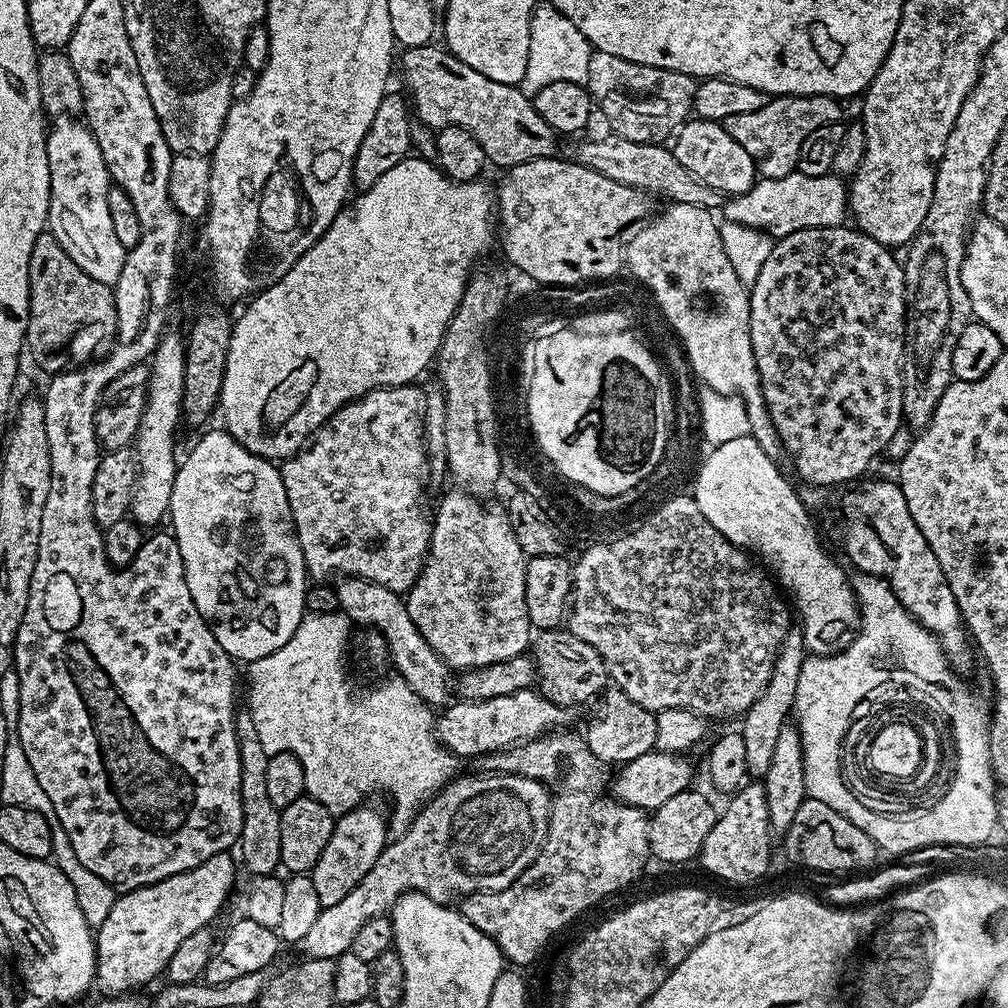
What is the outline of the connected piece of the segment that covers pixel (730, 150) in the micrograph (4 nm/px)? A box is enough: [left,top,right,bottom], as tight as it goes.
[670,118,758,198]

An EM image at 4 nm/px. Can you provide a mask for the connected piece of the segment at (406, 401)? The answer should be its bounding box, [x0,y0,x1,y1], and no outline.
[279,386,433,594]

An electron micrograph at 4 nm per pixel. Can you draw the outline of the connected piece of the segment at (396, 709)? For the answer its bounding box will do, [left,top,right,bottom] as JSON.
[246,610,462,837]

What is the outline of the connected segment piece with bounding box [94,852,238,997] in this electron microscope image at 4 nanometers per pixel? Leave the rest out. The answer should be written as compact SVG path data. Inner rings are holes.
M219 852L214 854L214 858L206 858L206 862L202 862L202 866L194 866L194 870L186 870L182 874L174 874L170 878L162 878L162 882L154 882L150 886L142 886L133 892L126 892L117 895L114 906L110 906L110 914L106 914L106 922L102 922L100 928L95 929L94 935L96 938L96 979L95 987L101 988L105 997L123 996L125 994L135 993L143 984L148 984L156 975L163 973L167 969L170 958L174 958L174 950L178 950L178 945L182 943L189 934L194 934L194 930L202 930L209 927L213 922L212 919L220 912L220 907L228 900L228 895L232 892L232 883L236 880L236 868L238 872L238 864L235 859L231 860L231 855L228 852Z

